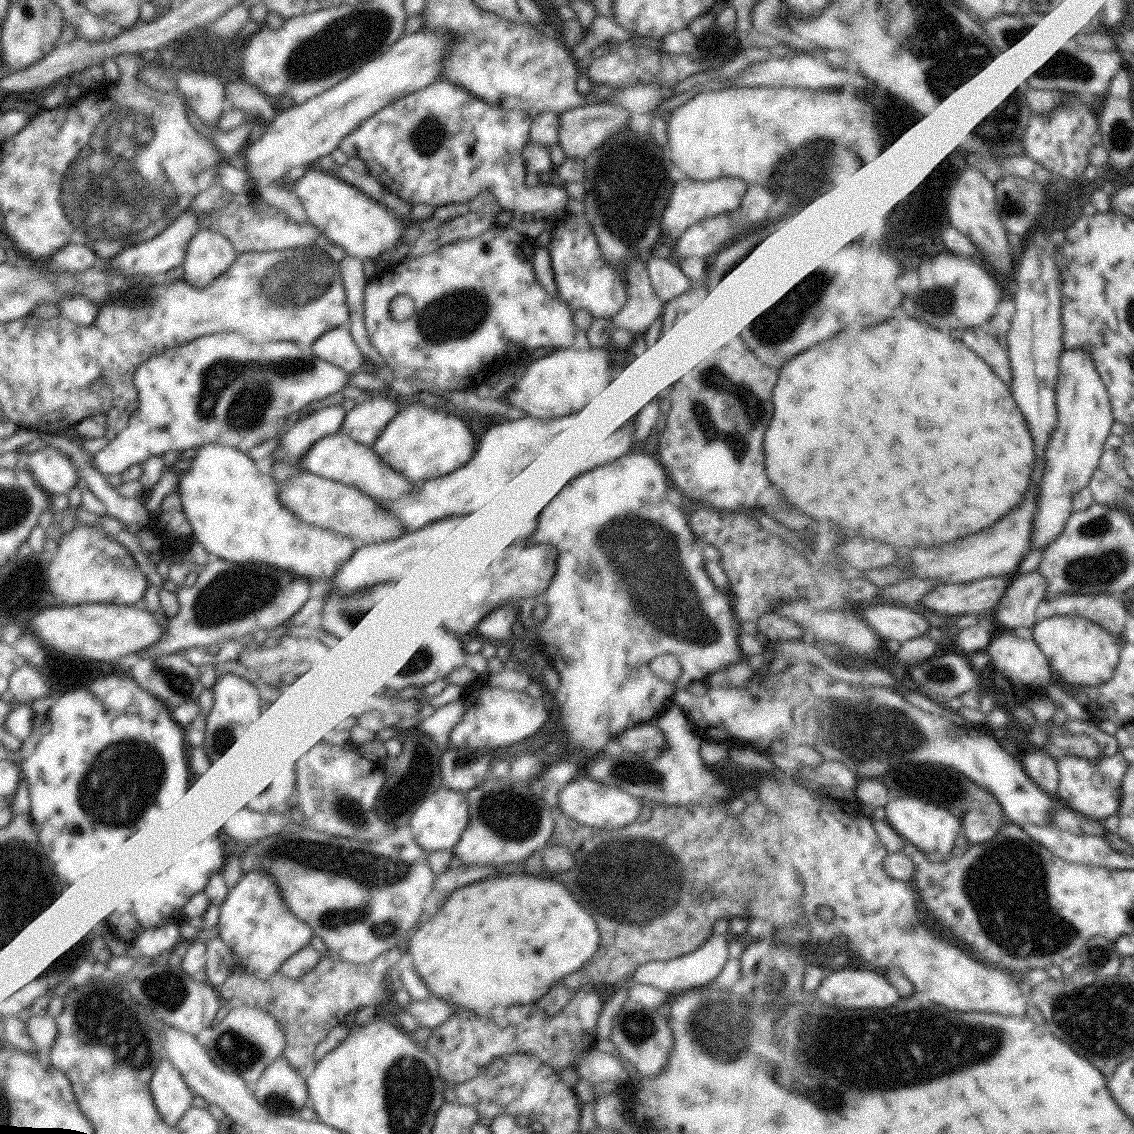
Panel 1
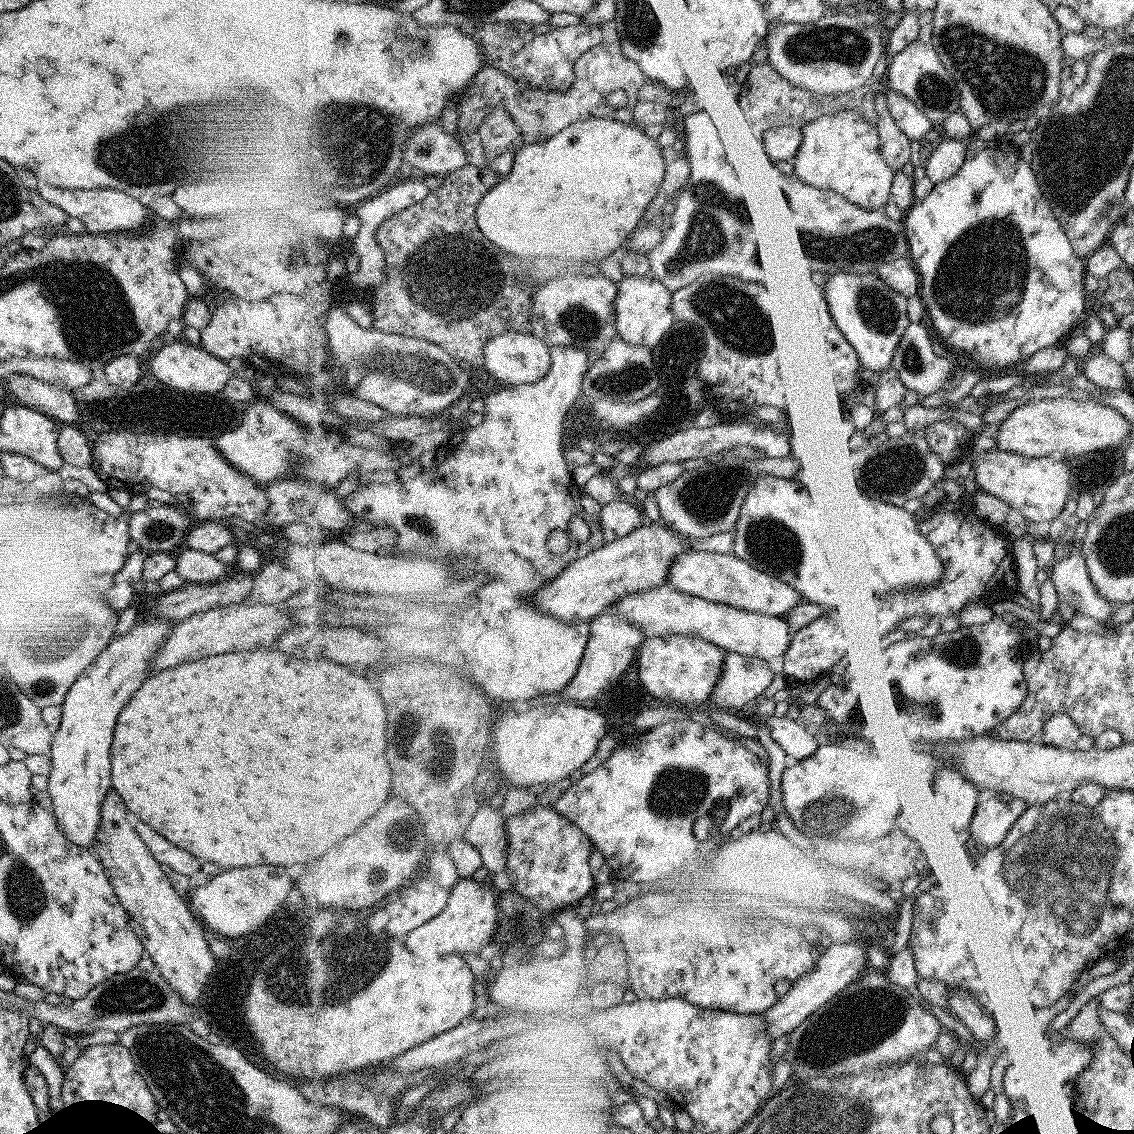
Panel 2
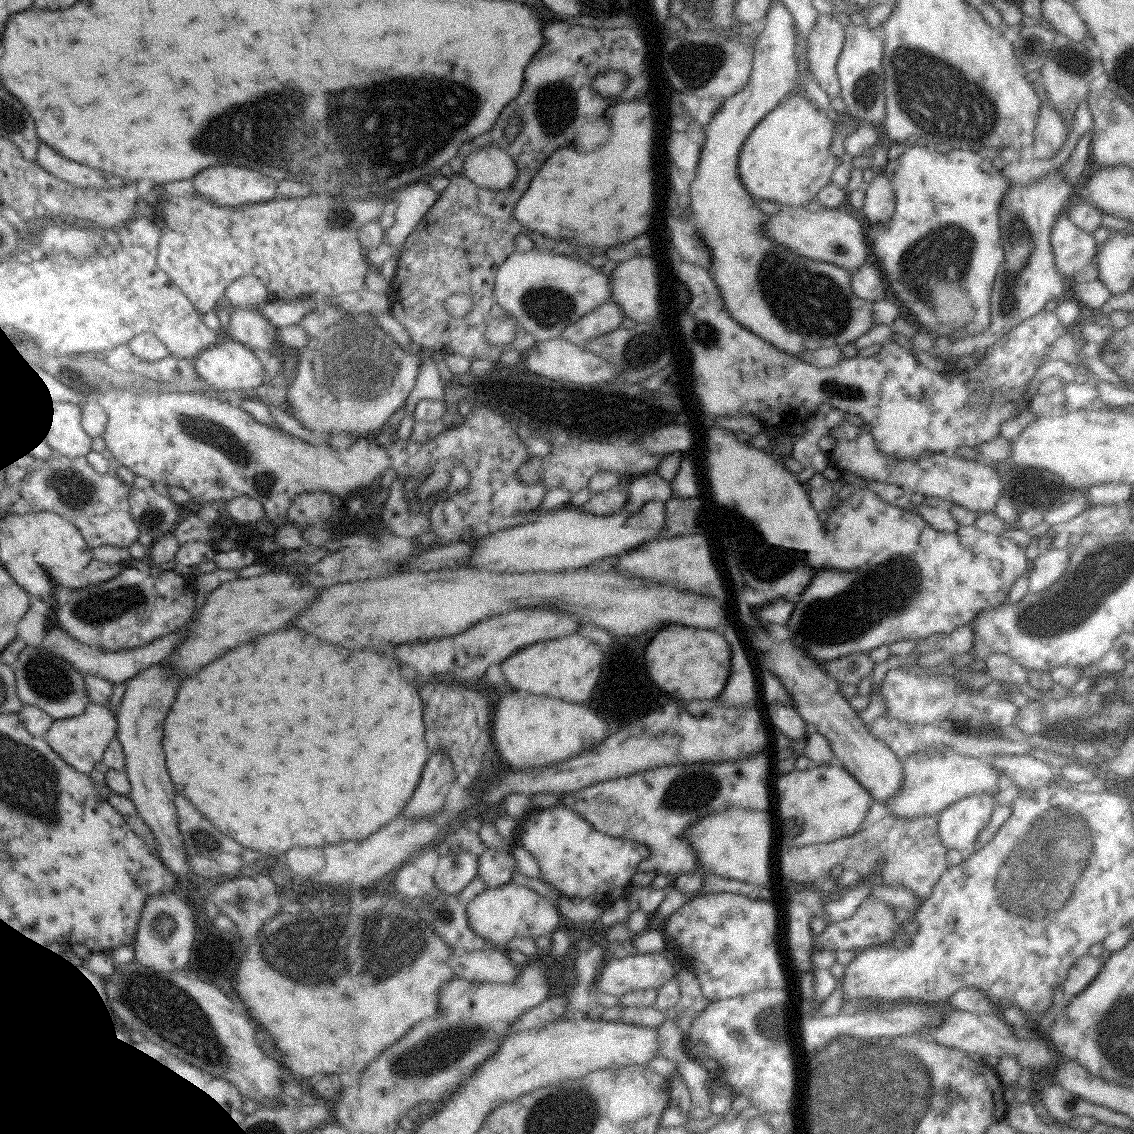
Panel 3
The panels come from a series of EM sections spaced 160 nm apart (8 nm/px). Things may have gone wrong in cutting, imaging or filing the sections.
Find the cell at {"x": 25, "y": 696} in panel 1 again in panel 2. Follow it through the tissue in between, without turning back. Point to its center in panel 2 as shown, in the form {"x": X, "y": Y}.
{"x": 1105, "y": 374}

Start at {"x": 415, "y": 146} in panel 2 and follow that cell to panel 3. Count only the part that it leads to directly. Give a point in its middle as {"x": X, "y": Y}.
{"x": 494, "y": 167}

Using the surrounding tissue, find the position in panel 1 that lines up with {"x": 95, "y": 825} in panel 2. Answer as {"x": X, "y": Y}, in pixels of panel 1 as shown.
{"x": 1051, "y": 395}

